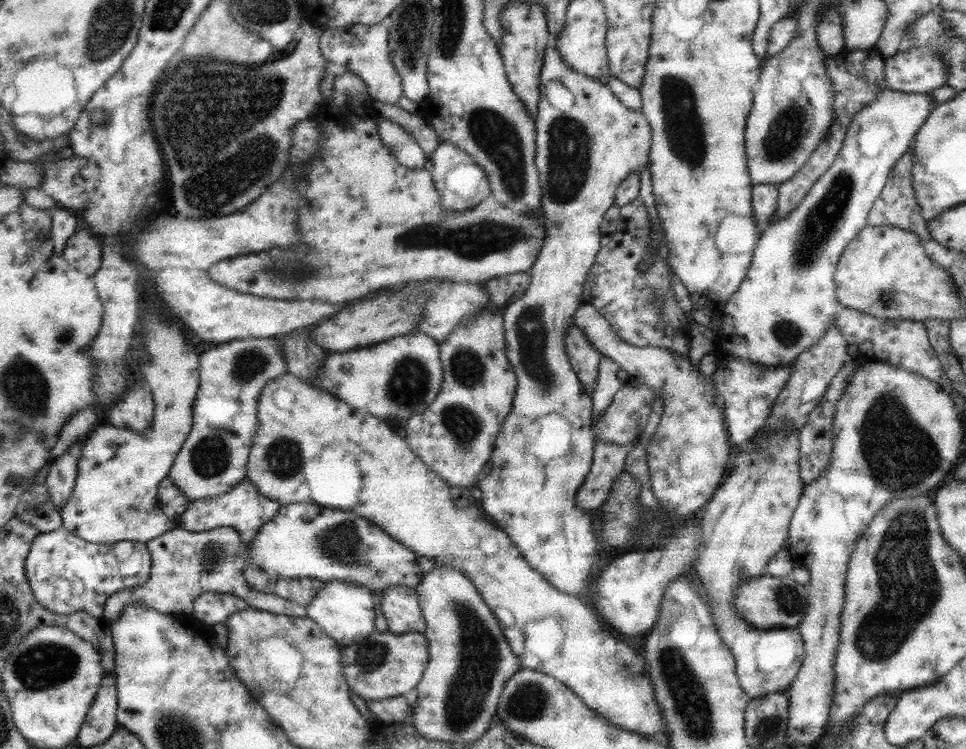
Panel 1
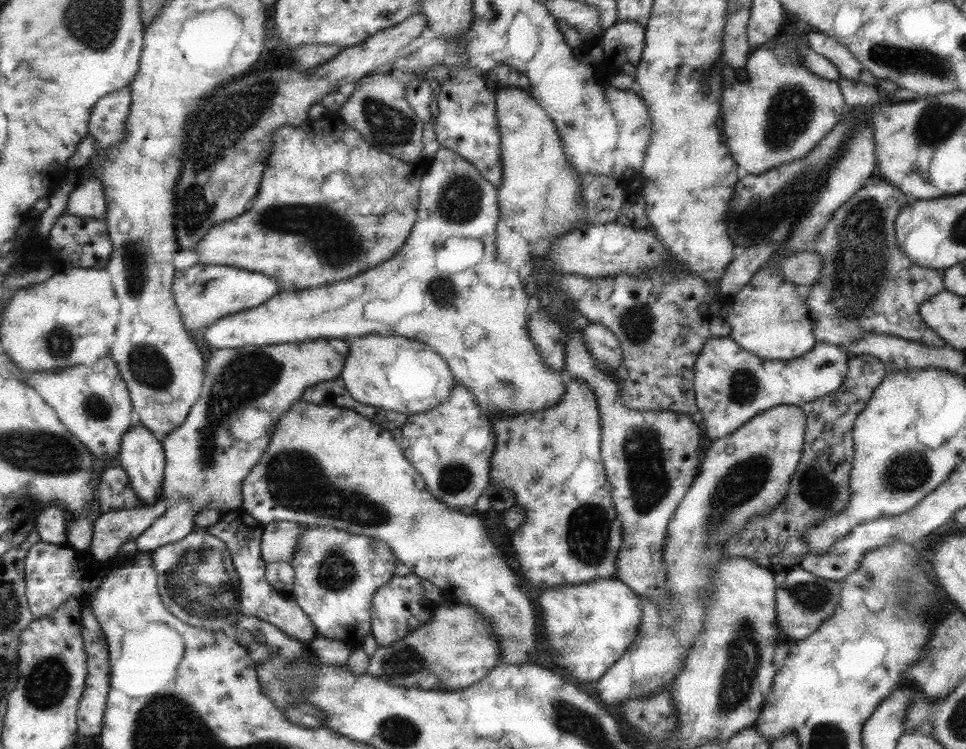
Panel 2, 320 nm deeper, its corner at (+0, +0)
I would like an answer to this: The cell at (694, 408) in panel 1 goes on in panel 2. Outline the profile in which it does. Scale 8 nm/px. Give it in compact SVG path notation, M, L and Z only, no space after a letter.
M589 322L582 331L584 346L588 348L597 365L608 374L613 374L623 361L620 341L603 324Z

